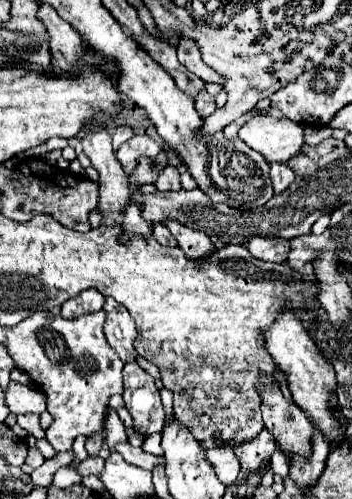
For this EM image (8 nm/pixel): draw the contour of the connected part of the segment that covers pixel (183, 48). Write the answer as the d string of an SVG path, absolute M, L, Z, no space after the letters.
M181 37L179 45L177 45L177 57L179 57L181 65L185 65L191 73L201 77L205 83L221 83L223 85L223 75L215 75L215 71L211 71L211 67L207 67L203 63L195 41L191 43L191 39Z

